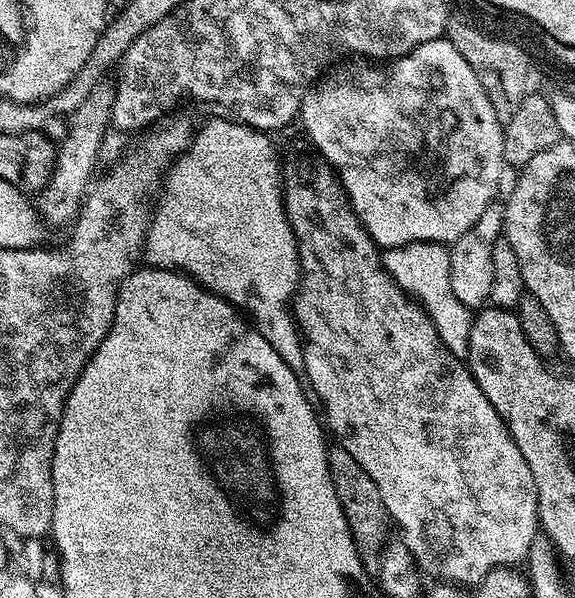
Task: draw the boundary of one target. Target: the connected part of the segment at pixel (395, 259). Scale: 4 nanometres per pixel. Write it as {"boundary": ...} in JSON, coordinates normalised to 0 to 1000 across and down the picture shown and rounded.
{"boundary":[[[710,406],[706,413],[680,413],[668,421],[666,438],[671,457],[732,508],[732,515],[750,530],[770,577],[807,602],[816,590],[816,565],[824,522],[791,497],[784,483],[781,455],[781,413],[770,406]]]}

